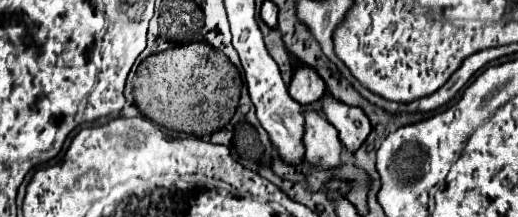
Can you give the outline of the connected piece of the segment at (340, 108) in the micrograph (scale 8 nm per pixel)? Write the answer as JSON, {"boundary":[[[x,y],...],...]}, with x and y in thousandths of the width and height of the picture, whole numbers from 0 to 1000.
{"boundary":[[[633,419],[622,438],[622,456],[614,475],[618,475],[629,548],[653,594],[656,650],[668,668],[668,687],[676,705],[683,705],[683,687],[691,687],[691,668],[699,668],[699,650],[710,631],[710,613],[718,594],[707,521],[695,493],[676,493],[668,475],[660,475]]]}

